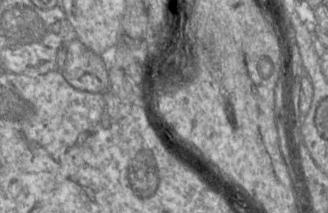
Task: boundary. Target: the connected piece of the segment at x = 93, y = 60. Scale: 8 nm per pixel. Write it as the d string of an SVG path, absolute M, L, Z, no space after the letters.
M78 38L67 44L66 61L60 72L71 86L82 91L100 93L107 91L110 88L107 58L97 55L86 45L84 45Z

